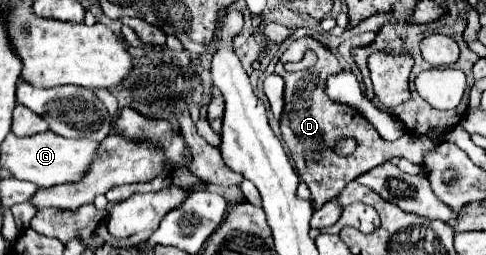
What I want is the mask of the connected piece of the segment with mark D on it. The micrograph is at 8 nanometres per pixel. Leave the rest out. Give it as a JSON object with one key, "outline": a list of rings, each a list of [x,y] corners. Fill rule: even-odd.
{"outline":[[[304,36],[302,40],[310,42],[308,46],[314,48],[314,52],[318,56],[318,64],[314,64],[308,70],[300,70],[300,72],[286,72],[282,68],[282,64],[278,64],[276,72],[286,82],[286,88],[284,88],[286,106],[284,106],[284,114],[282,114],[282,122],[280,122],[282,138],[292,154],[294,166],[300,174],[300,180],[304,180],[312,192],[310,200],[312,200],[314,208],[320,208],[328,200],[336,198],[342,192],[342,188],[348,182],[352,182],[354,178],[358,178],[360,174],[364,174],[364,172],[372,170],[374,166],[380,166],[392,158],[406,158],[414,164],[422,164],[426,150],[434,150],[436,142],[430,140],[428,136],[414,136],[414,134],[404,134],[398,140],[388,142],[378,134],[378,130],[358,110],[328,100],[328,96],[324,94],[324,84],[330,74],[336,74],[342,70],[340,62],[316,38]],[[344,136],[356,138],[356,142],[358,142],[356,152],[350,156],[338,156],[332,152],[336,140],[344,138]]]}

